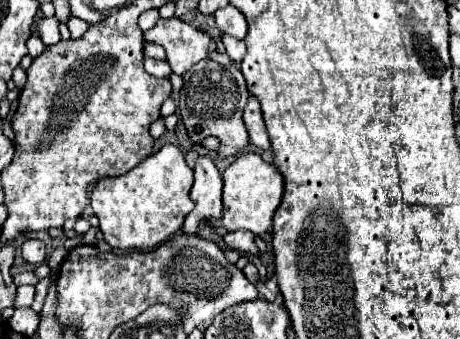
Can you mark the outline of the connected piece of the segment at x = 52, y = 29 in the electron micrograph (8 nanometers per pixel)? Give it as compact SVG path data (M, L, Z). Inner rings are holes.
M46 17L38 23L38 29L40 29L40 39L46 43L46 45L54 45L60 41L60 31L58 31L58 25L60 21L56 17Z

